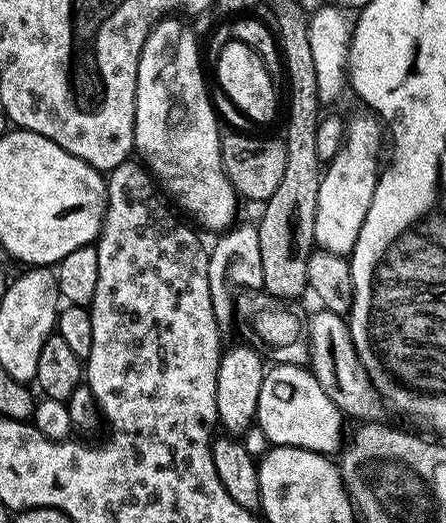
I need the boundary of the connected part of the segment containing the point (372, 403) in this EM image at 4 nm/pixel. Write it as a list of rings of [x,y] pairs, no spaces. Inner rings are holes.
[[[322,308],[313,318],[307,321],[307,340],[309,343],[308,368],[312,370],[319,386],[334,401],[335,407],[341,410],[346,418],[358,417],[358,422],[376,421],[382,415],[383,402],[374,389],[359,355],[351,343],[349,322],[344,316],[333,314]]]

